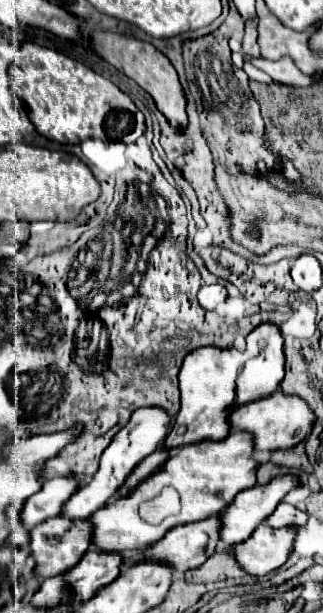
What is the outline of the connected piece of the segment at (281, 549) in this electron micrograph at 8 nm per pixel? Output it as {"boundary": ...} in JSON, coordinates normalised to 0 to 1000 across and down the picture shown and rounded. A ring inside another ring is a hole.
{"boundary":[[[808,853],[765,883],[721,889],[721,905],[765,935],[827,938],[895,912],[913,876],[920,860],[845,863]]]}

